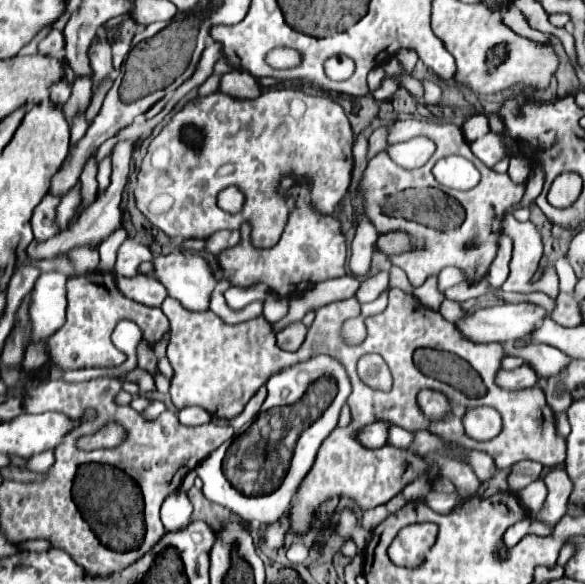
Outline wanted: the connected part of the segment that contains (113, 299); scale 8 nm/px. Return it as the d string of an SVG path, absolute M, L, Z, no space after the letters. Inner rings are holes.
M91 273L91 281L87 275L69 277L67 279L67 321L45 339L49 345L49 361L63 371L69 369L85 369L85 367L119 367L127 357L111 343L111 333L119 319L131 319L139 325L142 336L149 341L159 341L161 335L169 329L169 321L161 309L153 309L141 305L137 301L127 299L115 285L115 277L111 273Z

